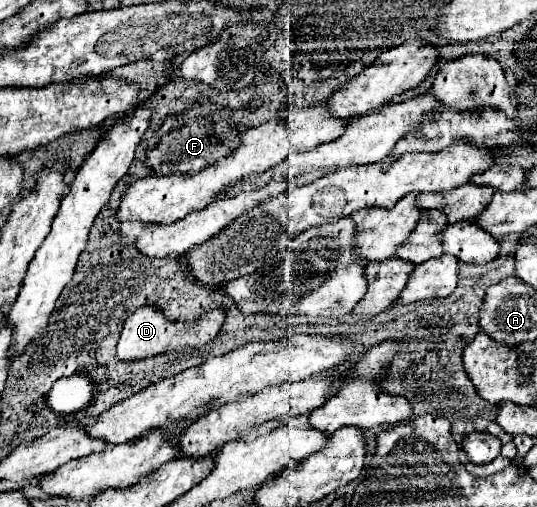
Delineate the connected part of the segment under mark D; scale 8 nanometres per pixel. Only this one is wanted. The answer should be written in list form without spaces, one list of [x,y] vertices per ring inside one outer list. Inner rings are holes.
[[[144,305],[142,309],[136,309],[124,321],[124,329],[122,329],[122,335],[118,341],[118,359],[128,361],[128,359],[150,357],[150,355],[156,355],[162,351],[180,351],[184,347],[202,347],[216,337],[224,319],[226,319],[224,305],[204,311],[194,321],[166,321],[166,315],[162,309],[158,309],[158,305]]]

